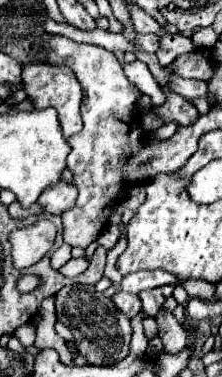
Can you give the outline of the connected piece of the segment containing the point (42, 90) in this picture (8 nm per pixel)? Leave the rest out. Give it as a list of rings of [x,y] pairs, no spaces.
[[[31,63],[23,67],[23,91],[27,93],[27,99],[33,101],[35,109],[45,109],[45,107],[53,107],[59,113],[59,123],[63,129],[65,137],[75,135],[83,125],[81,125],[81,99],[83,99],[83,91],[79,81],[75,81],[75,75],[71,73],[71,69],[63,67],[63,65],[49,65],[49,63]]]

